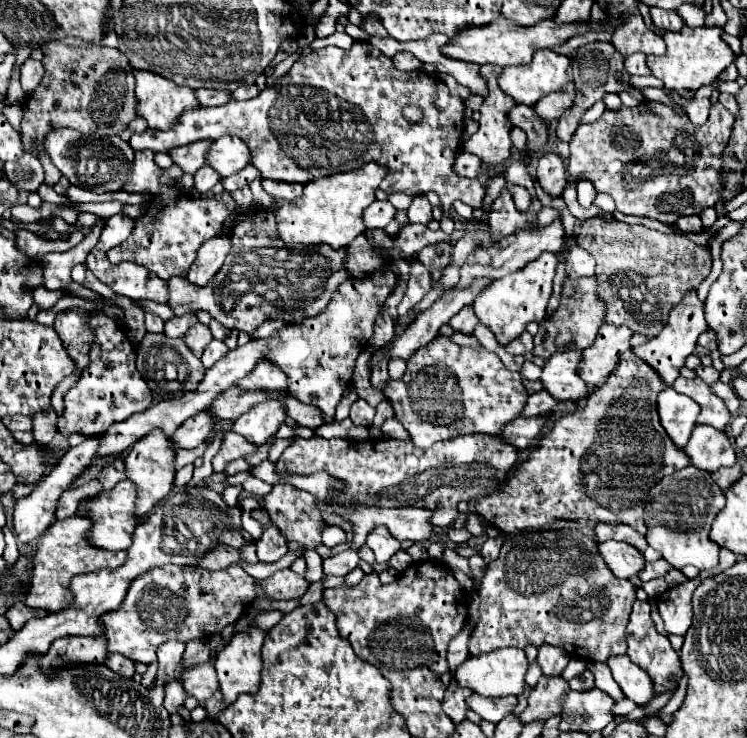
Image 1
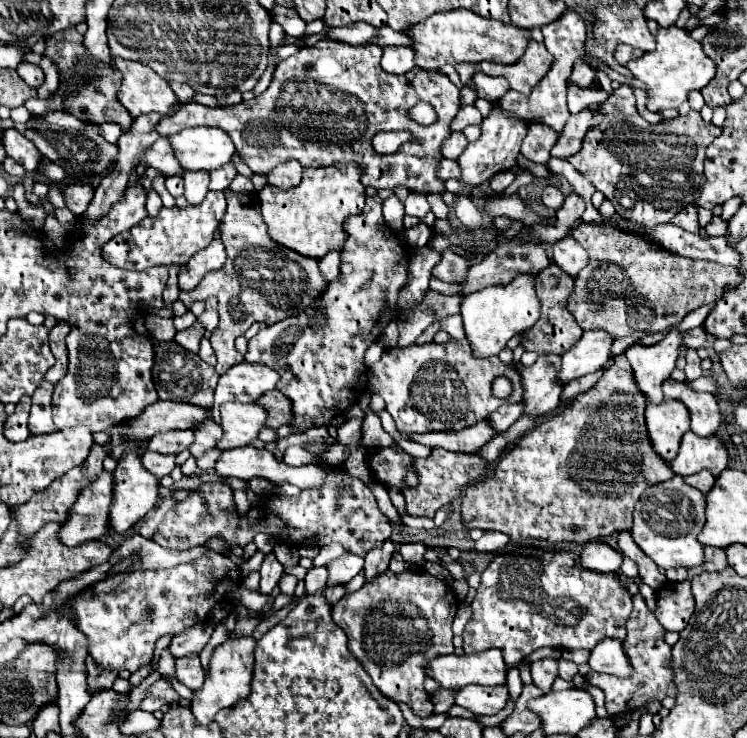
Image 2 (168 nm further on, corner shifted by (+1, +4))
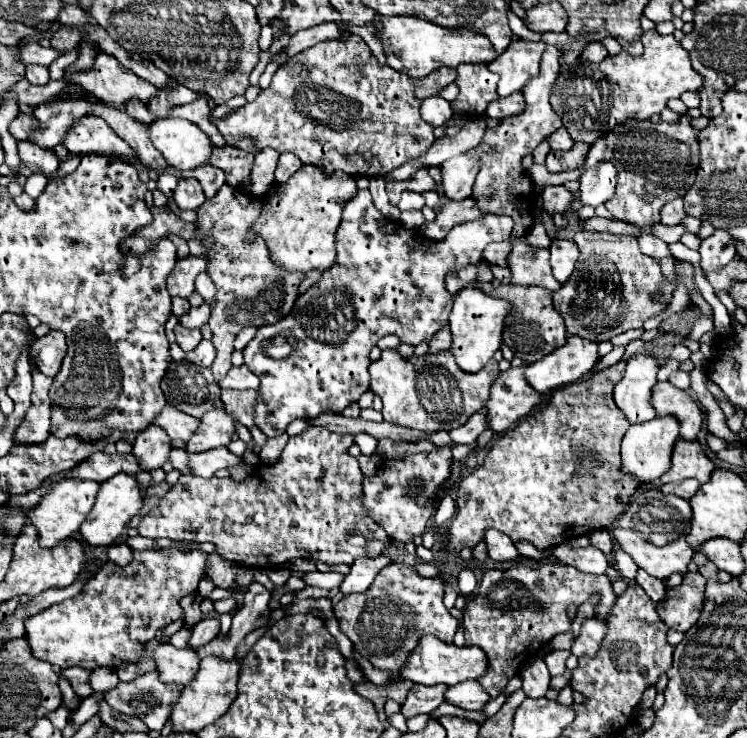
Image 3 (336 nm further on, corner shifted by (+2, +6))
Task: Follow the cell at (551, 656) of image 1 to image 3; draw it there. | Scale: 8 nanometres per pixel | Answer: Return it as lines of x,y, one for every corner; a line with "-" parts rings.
533,659
531,663
527,663
521,669
521,677
523,677
523,691
527,697
545,697
547,689
549,689
549,669
545,665
543,659

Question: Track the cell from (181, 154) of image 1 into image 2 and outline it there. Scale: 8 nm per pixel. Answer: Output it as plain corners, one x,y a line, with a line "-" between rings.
160,137
154,145
150,145
140,161
148,167
154,167
166,177
182,173
182,167
178,165
178,161
174,161
174,149
170,149
170,141
166,137

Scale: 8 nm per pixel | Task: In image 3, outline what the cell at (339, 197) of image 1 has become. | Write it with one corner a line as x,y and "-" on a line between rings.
303,165
287,183
273,183
263,201
263,211
253,231
267,241
273,263
289,271
329,269
335,259
335,231
345,203
357,193
355,179
343,171
325,175
321,167

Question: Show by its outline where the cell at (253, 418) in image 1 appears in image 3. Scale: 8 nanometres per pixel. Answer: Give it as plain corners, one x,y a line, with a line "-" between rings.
211,409
201,417
201,425
197,433
187,441
187,451
201,453
229,445
237,433
235,425
237,419
233,419
233,415
229,415
225,409

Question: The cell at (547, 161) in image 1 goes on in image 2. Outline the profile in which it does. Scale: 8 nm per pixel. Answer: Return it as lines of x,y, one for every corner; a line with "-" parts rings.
548,185
542,193
542,203
548,207
548,209
560,209
564,205
564,195
560,193
558,187
554,185

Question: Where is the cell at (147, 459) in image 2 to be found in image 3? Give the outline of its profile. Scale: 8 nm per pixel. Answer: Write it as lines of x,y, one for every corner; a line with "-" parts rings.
93,453
89,459
85,459
83,463
79,463
69,477
77,477
77,479
91,479
97,483
107,481
109,477
117,475
117,473
129,473
129,475
137,475
141,473
141,465
137,463
133,453
115,453
115,455
107,455
107,453

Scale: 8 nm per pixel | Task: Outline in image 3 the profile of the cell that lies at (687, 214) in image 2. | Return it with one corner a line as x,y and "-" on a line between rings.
675,199
669,201
663,209
661,209
661,223
663,225
679,225
685,219
685,207
683,207
683,199

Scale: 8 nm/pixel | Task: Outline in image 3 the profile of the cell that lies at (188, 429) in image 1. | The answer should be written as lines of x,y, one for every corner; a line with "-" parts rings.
149,425
145,431
139,431
133,443
133,453
137,455
143,471
163,467
163,463
169,459
171,449
173,447
169,435
165,435
165,431
157,425

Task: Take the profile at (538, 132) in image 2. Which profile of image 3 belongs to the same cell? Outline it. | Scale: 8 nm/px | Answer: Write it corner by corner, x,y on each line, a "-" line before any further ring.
565,127
557,129
557,131
555,131
551,137
547,137
545,141
551,145
551,149
563,149
563,151
573,145
573,139
571,139
569,133
565,131

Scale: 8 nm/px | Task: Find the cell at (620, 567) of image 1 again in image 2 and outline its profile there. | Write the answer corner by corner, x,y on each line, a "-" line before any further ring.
590,541
580,553
580,565
596,573
614,573
622,565
622,555
600,541

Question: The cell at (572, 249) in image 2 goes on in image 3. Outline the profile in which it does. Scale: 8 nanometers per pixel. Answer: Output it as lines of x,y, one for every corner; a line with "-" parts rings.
553,239
549,251
551,251
553,275
563,285
575,269
575,263
579,259
579,247
571,239

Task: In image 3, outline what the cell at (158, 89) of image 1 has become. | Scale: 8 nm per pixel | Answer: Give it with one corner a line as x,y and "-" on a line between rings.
107,53
97,55
91,71
73,73
71,79
105,103
115,105
117,109
125,109
127,103
133,99
147,105
149,99
155,97
159,91
155,85
125,69
113,55

